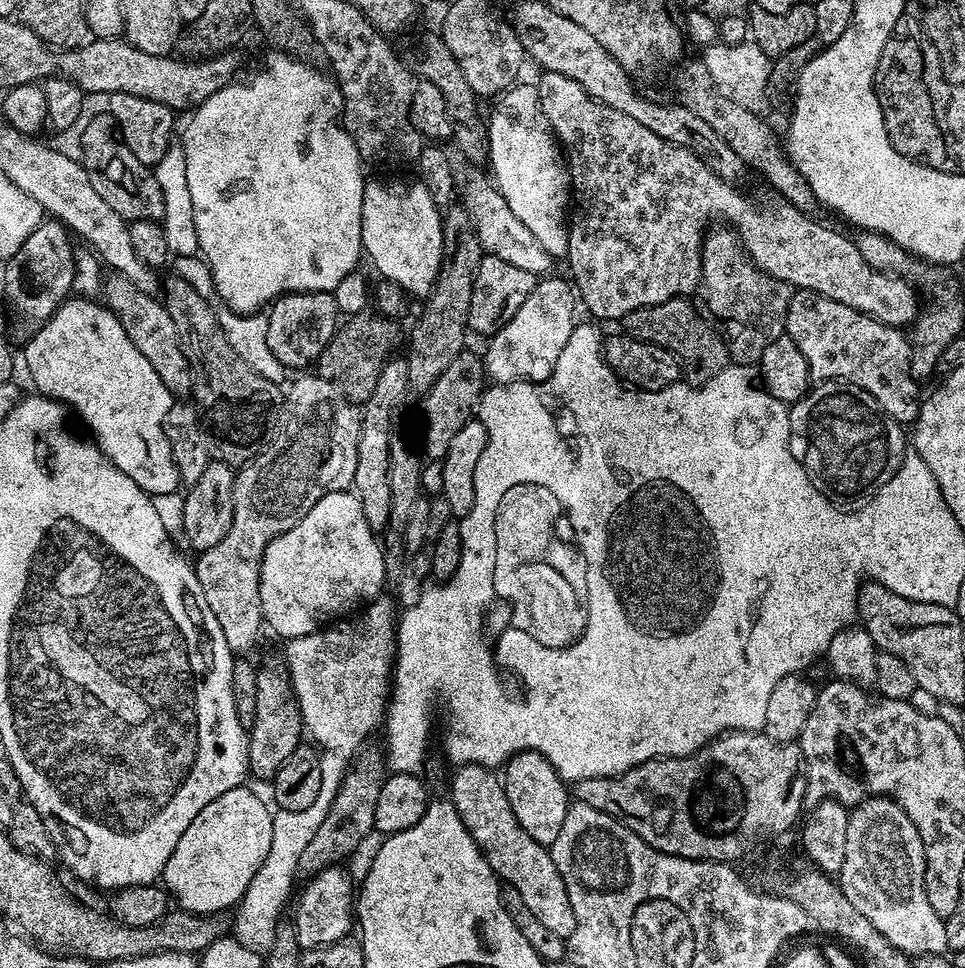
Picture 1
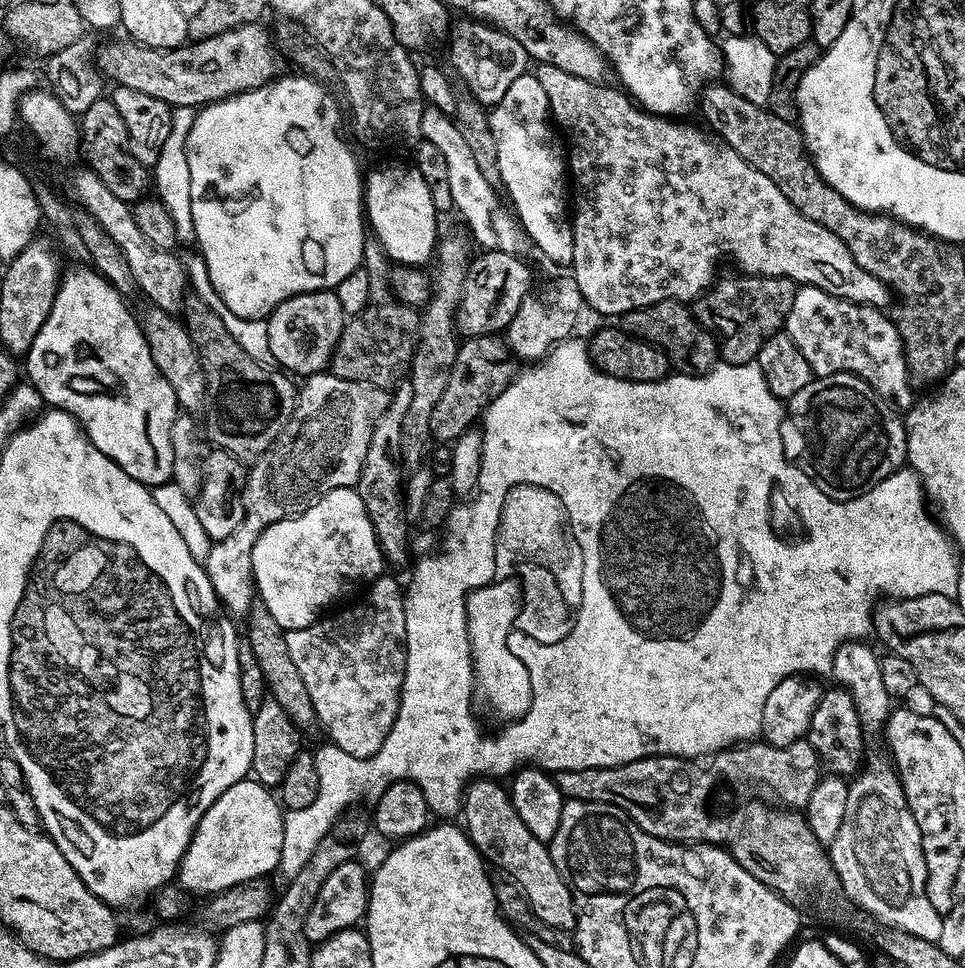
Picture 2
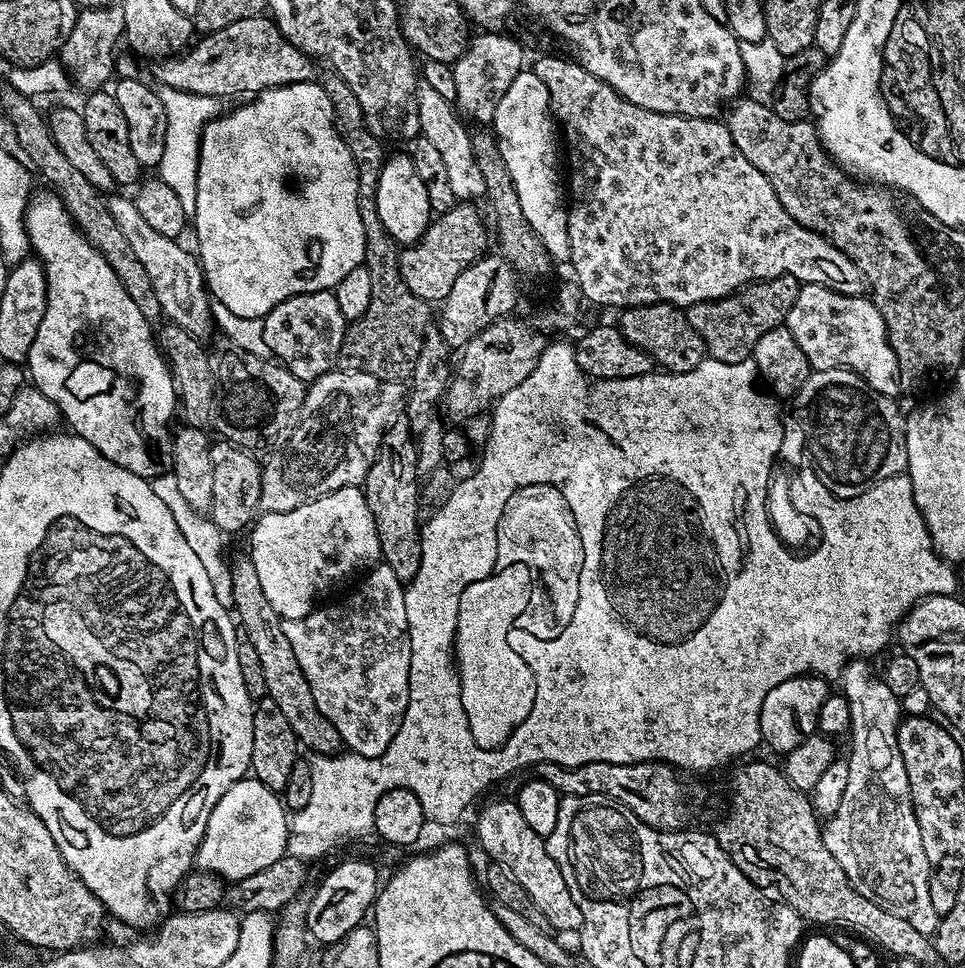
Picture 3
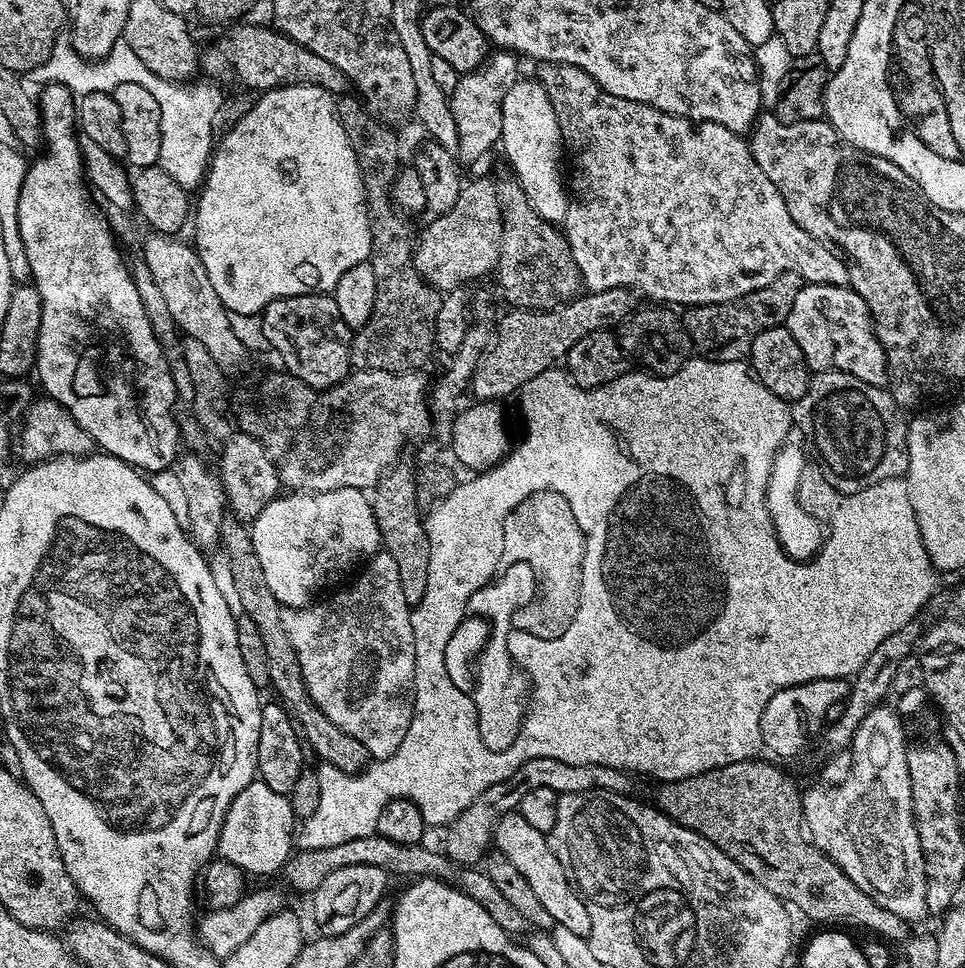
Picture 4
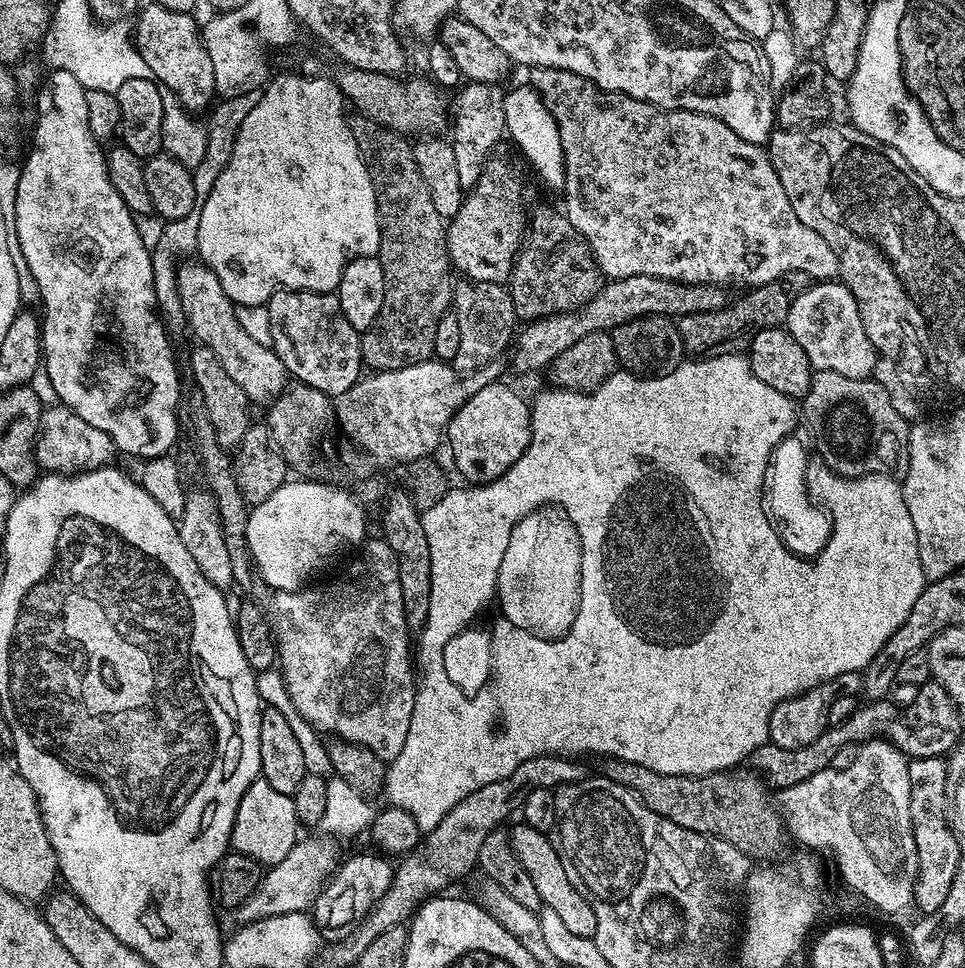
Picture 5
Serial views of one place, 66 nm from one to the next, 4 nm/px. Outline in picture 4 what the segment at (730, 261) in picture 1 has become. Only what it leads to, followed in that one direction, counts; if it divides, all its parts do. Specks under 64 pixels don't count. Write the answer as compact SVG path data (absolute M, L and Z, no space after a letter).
M784 272L765 288L754 290L742 298L721 304L693 304L682 312L684 328L692 340L692 348L705 360L744 360L749 355L754 338L764 330L783 325L806 281L798 274Z

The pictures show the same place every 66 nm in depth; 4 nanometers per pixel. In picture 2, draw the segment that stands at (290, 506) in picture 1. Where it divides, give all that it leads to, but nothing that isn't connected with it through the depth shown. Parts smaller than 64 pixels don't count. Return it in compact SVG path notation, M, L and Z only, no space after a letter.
M331 371L315 372L313 376L303 377L301 388L296 392L296 405L290 418L280 431L280 436L268 448L255 457L256 465L247 469L248 481L244 483L244 521L234 534L215 541L208 558L203 562L204 571L214 586L216 599L223 611L233 617L247 617L254 605L254 581L252 578L252 555L254 542L274 522L282 522L299 512L305 512L315 500L330 490L356 488L360 482L360 471L366 462L366 450L370 450L370 438L376 425L376 419L386 410L390 399L383 387L362 382L350 382L338 378Z

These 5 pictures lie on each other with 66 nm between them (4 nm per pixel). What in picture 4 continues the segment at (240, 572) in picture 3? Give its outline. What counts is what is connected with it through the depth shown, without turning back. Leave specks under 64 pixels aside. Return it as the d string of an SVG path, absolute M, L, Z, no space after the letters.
M226 514L219 526L217 539L224 550L222 556L230 567L244 615L253 619L258 634L261 635L266 650L266 667L270 673L268 682L271 691L274 690L280 695L277 696L279 703L287 708L289 716L298 725L303 743L310 749L311 755L313 752L317 756L317 761L334 766L343 772L353 774L363 772L370 763L366 746L362 746L358 738L350 738L346 730L338 730L338 726L334 726L334 722L330 722L330 718L326 718L326 714L318 710L306 690L301 667L298 666L298 658L294 654L294 646L290 646L290 638L282 626L282 605L278 602L278 598L274 598L274 593L263 577L262 566L259 565L258 556L254 551L251 531L235 516Z

